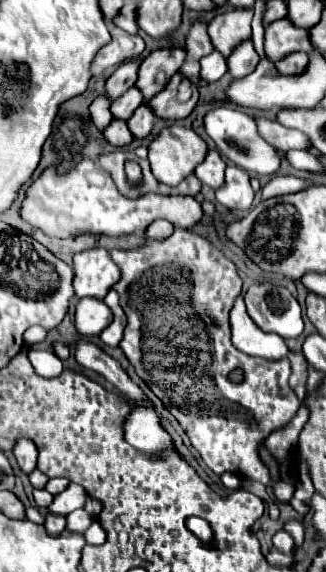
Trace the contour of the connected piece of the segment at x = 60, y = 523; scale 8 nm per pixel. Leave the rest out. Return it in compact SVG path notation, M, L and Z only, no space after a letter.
M46 515L46 531L48 531L48 535L58 537L64 531L64 525L66 525L64 517L60 517L60 515Z

